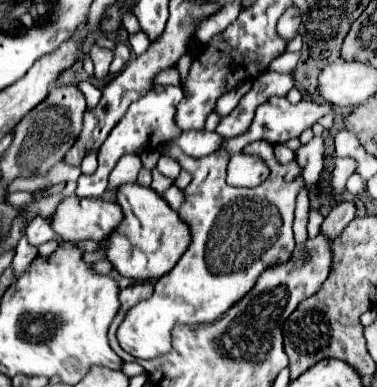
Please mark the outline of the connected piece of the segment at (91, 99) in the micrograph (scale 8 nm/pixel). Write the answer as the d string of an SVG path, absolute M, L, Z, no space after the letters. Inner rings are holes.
M89 80L80 81L77 87L85 96L87 109L92 109L99 103L102 92L92 85Z

